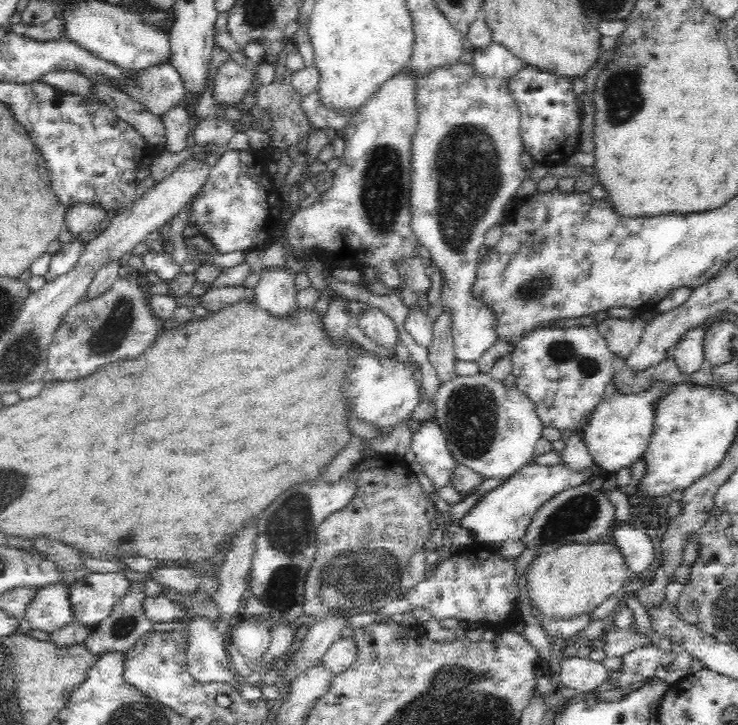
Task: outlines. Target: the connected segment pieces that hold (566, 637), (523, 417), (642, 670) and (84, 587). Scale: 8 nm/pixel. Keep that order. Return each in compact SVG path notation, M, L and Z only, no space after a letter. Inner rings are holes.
M530 599L530 614L536 619L540 628L544 631L547 638L558 644L572 645L576 638L579 639L580 632L584 630L591 622L591 613L583 613L570 617L548 616L542 611L537 604L533 604Z
M485 373L474 374L474 376L457 376L457 378L452 378L449 382L444 382L440 385L438 389L438 394L436 396L435 402L435 414L436 422L442 432L447 438L447 448L452 453L454 459L457 460L458 464L462 464L478 473L482 473L486 479L492 478L510 478L517 471L520 471L525 467L526 462L528 462L530 456L535 454L535 446L538 439L542 436L542 430L544 430L544 423L536 411L536 403L524 393L524 390L520 390L517 386L506 386L502 380L496 380L490 375Z
M658 647L636 649L625 656L625 663L621 670L618 687L628 687L648 676L654 676L660 666L669 667L677 654L667 652Z
M90 572L69 587L76 620L94 627L112 616L114 605L128 592L130 580L122 572Z

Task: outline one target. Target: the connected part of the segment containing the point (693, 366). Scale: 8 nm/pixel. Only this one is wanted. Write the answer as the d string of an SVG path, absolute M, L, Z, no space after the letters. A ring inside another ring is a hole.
M698 324L680 335L678 343L671 350L676 365L688 375L698 371L705 359L705 334L706 330Z

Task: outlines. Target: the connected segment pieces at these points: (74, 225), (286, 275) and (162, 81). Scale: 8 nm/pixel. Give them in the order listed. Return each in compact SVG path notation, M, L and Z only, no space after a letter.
M80 200L67 207L65 222L72 234L94 234L96 226L106 219L107 211L108 208L104 208L99 202Z
M264 268L259 276L254 303L272 319L289 319L300 309L294 287L294 275L288 270Z
M170 64L147 70L133 78L102 76L100 82L124 93L158 119L163 120L168 112L184 103L182 81Z

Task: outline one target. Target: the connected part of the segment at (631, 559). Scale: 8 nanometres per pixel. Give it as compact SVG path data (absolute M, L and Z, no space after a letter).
M618 525L612 537L622 551L629 569L636 576L655 568L660 562L654 555L651 538L640 530L632 529L632 525Z

